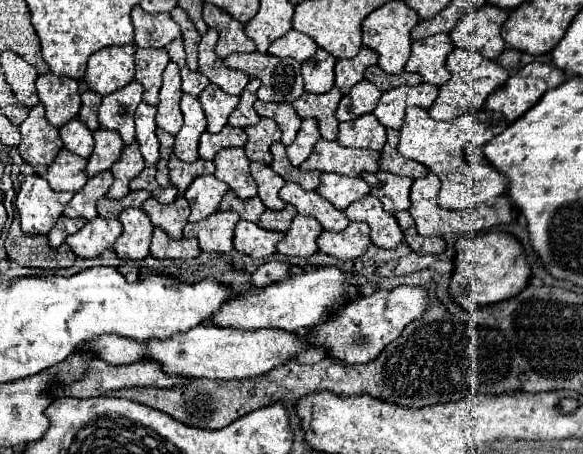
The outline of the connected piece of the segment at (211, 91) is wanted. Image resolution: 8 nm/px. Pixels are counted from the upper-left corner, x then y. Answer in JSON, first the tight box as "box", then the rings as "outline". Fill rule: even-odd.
{"box":[199,83,239,133],"outline":[[[209,83],[203,89],[203,93],[199,95],[199,101],[201,101],[205,115],[207,115],[207,131],[219,133],[227,125],[231,111],[237,107],[239,97],[227,95],[225,91],[221,91],[221,89],[217,89],[215,85]]]}

